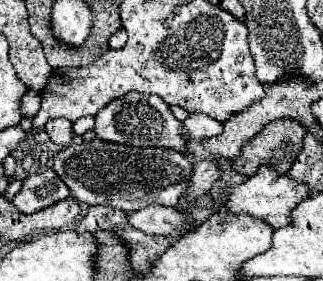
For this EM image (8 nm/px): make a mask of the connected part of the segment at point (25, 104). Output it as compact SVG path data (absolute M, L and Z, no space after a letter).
M26 91L20 101L20 111L22 111L22 117L34 117L40 111L40 93Z

